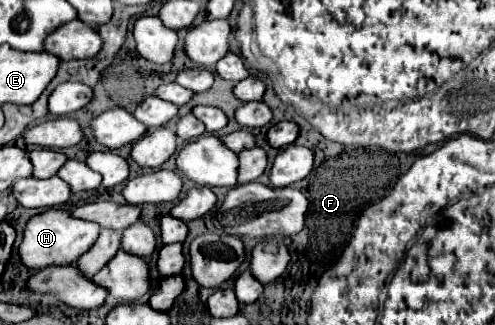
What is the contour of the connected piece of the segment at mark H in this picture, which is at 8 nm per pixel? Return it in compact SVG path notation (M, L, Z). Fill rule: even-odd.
M46 211L46 213L32 217L26 223L24 239L20 243L18 255L20 255L20 261L28 269L46 269L52 265L70 265L78 259L78 255L82 255L94 243L98 233L100 233L98 225L72 219L66 211Z

